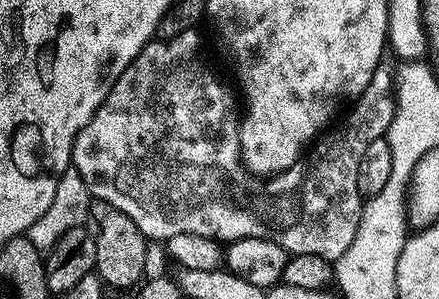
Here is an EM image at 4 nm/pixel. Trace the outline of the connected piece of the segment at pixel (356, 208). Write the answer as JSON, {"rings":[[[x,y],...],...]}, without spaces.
{"rings":[[[191,29],[173,38],[148,42],[142,48],[142,52],[138,52],[138,56],[132,58],[131,64],[112,80],[110,92],[102,100],[102,104],[96,109],[94,114],[90,116],[90,120],[78,132],[78,136],[72,145],[72,166],[82,176],[84,183],[88,185],[89,195],[93,199],[118,208],[126,216],[130,216],[130,220],[134,220],[134,224],[144,233],[145,239],[148,240],[153,240],[152,238],[167,240],[178,236],[182,232],[190,232],[194,236],[214,238],[224,244],[237,242],[243,238],[268,238],[271,242],[279,242],[282,249],[288,251],[289,255],[313,254],[329,260],[335,260],[338,256],[342,256],[342,252],[346,252],[346,248],[350,248],[350,240],[354,240],[354,232],[358,230],[358,220],[360,219],[362,195],[358,188],[358,164],[362,164],[362,156],[366,152],[366,148],[370,148],[370,144],[374,144],[374,140],[387,135],[394,116],[395,99],[391,92],[394,86],[393,77],[389,73],[388,75],[384,74],[385,72],[375,74],[370,80],[368,87],[360,93],[359,98],[355,99],[354,105],[351,107],[353,110],[349,112],[348,119],[337,130],[329,129],[301,157],[300,161],[296,162],[288,170],[269,177],[267,180],[260,181],[255,177],[249,176],[240,160],[240,128],[238,125],[237,99],[235,102],[232,99],[231,92],[204,67],[204,62],[200,59],[200,38],[196,33],[195,29]]]}

